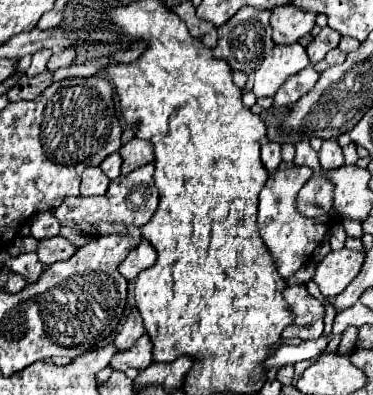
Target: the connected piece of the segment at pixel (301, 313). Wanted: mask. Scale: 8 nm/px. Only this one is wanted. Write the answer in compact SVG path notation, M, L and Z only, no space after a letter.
M303 285L287 287L283 297L291 311L295 313L295 321L283 331L283 337L299 337L303 341L320 337L324 331L325 309L319 299L307 293Z

